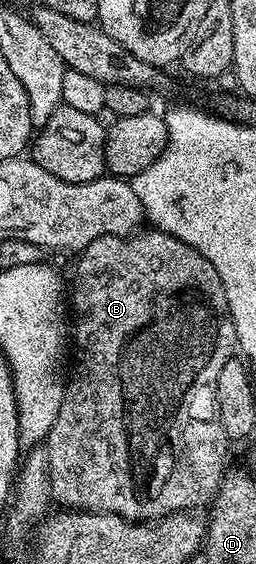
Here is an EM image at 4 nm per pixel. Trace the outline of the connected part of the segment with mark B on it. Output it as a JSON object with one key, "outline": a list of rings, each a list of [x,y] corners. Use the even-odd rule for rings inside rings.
{"outline":[[[157,229],[146,230],[139,230],[133,235],[96,237],[96,241],[92,241],[92,245],[88,245],[77,256],[78,264],[74,267],[74,296],[71,299],[69,296],[68,299],[72,308],[73,323],[72,370],[66,381],[60,417],[56,417],[56,425],[52,425],[50,435],[44,444],[48,453],[52,500],[57,506],[58,503],[62,506],[59,508],[70,511],[93,511],[95,515],[115,515],[135,523],[163,519],[181,511],[193,512],[198,509],[194,507],[205,508],[218,494],[222,476],[228,467],[226,464],[228,440],[224,433],[224,425],[220,425],[220,413],[216,405],[216,380],[220,378],[220,369],[224,369],[224,361],[235,358],[238,345],[224,285],[216,269],[212,269],[210,262],[184,241]],[[122,417],[126,417],[126,425],[132,425],[130,435],[126,435],[124,433],[126,429],[122,429],[124,425]]]}

